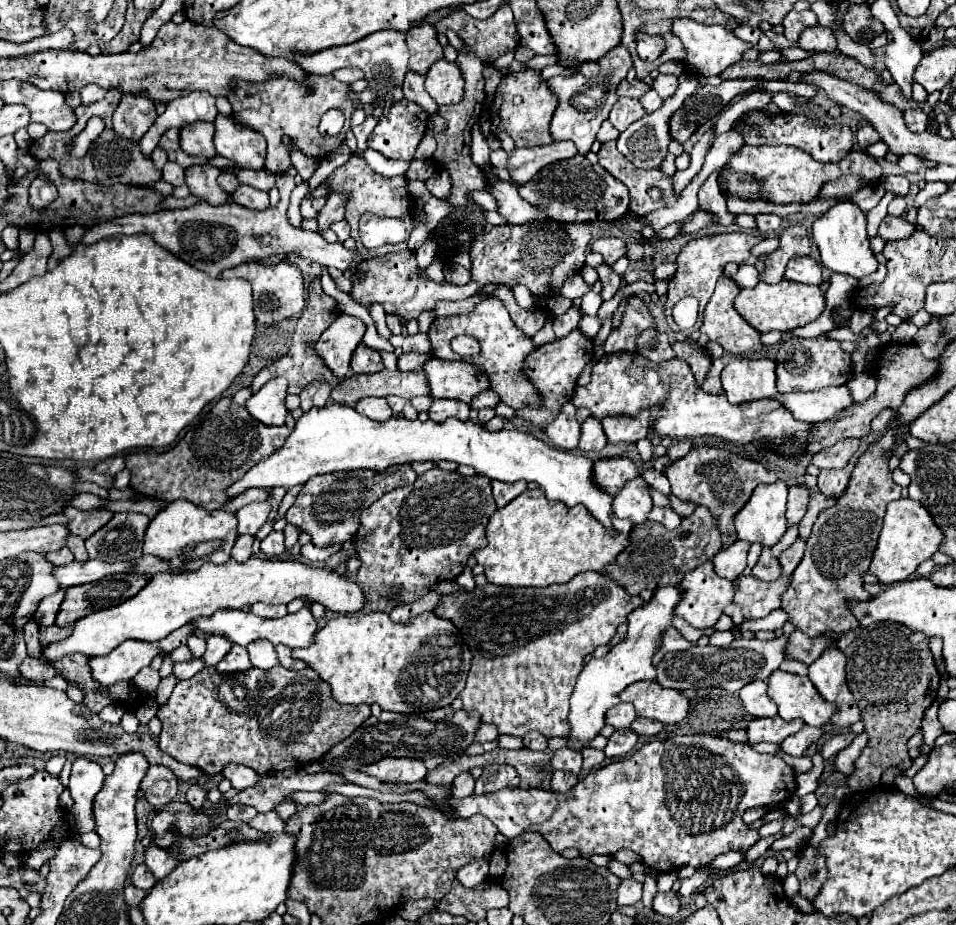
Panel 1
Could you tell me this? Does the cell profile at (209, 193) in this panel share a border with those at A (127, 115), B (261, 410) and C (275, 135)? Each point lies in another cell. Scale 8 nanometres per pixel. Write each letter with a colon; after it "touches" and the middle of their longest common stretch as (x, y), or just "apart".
A: apart
B: apart
C: apart

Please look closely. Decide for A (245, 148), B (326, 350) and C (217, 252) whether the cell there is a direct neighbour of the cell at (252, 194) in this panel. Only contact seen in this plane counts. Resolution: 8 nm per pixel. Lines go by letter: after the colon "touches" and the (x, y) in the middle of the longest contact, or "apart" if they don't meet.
A: apart
B: apart
C: touches (248, 207)

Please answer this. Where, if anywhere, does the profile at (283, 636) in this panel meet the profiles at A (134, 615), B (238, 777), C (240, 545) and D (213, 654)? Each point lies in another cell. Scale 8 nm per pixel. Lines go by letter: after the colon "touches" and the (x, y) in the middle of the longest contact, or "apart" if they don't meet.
A: touches (219, 610)
B: apart
C: apart
D: touches (222, 636)

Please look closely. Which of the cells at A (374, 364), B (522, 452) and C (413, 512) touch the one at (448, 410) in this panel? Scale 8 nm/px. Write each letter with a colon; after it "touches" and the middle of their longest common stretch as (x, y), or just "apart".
A: apart
B: touches (448, 418)
C: apart

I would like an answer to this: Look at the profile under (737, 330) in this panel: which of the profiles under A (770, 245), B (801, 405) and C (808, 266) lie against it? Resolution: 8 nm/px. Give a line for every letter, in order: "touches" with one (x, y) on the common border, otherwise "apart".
A: apart
B: apart
C: apart

